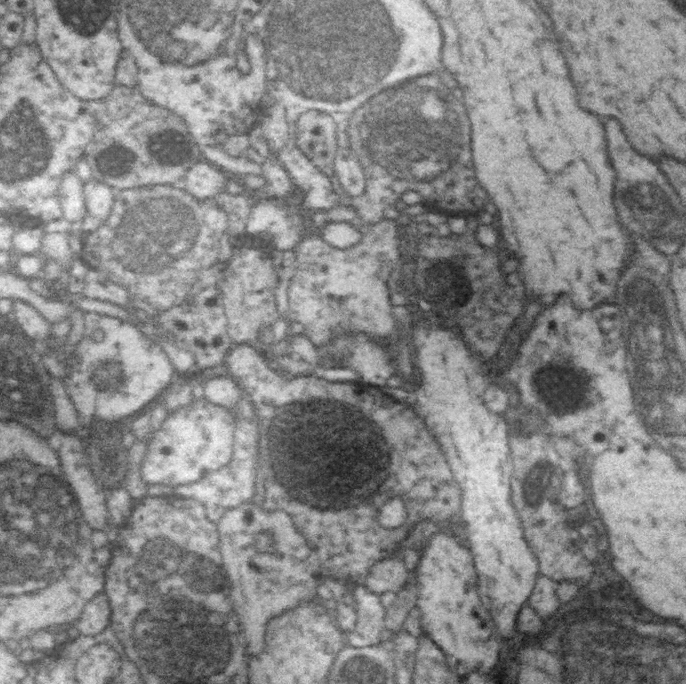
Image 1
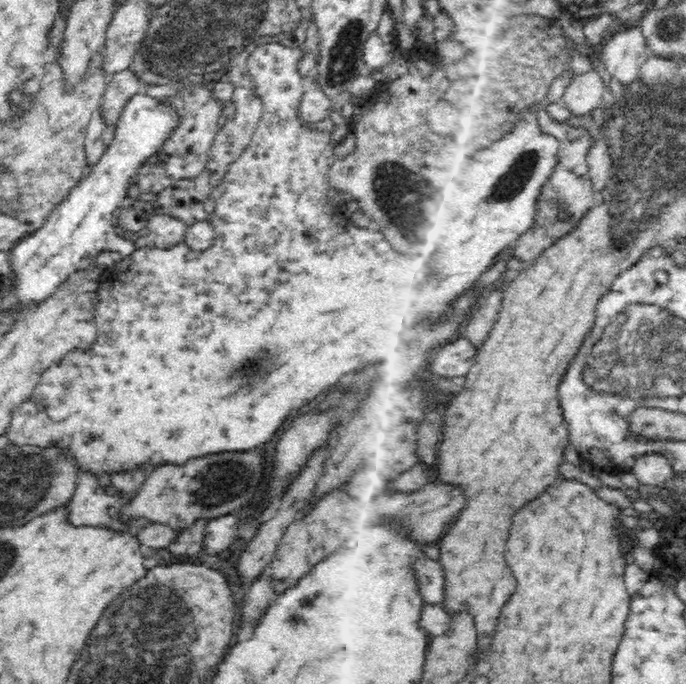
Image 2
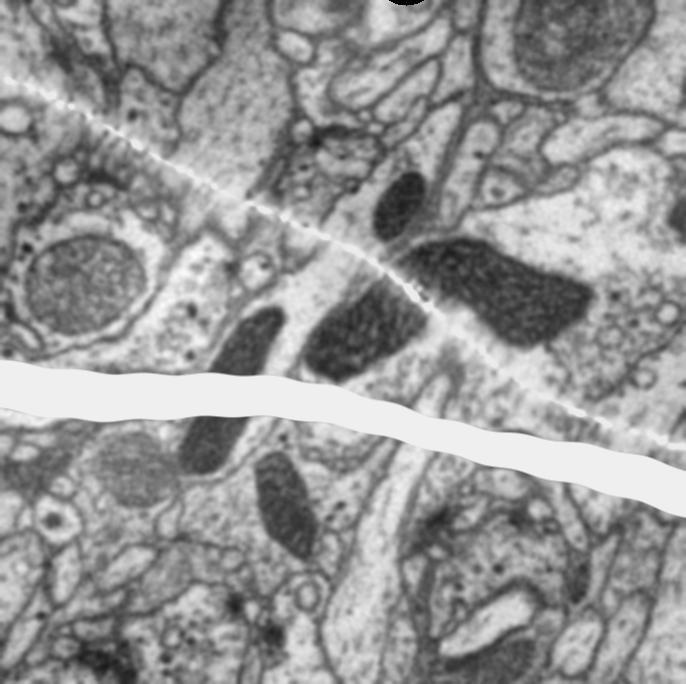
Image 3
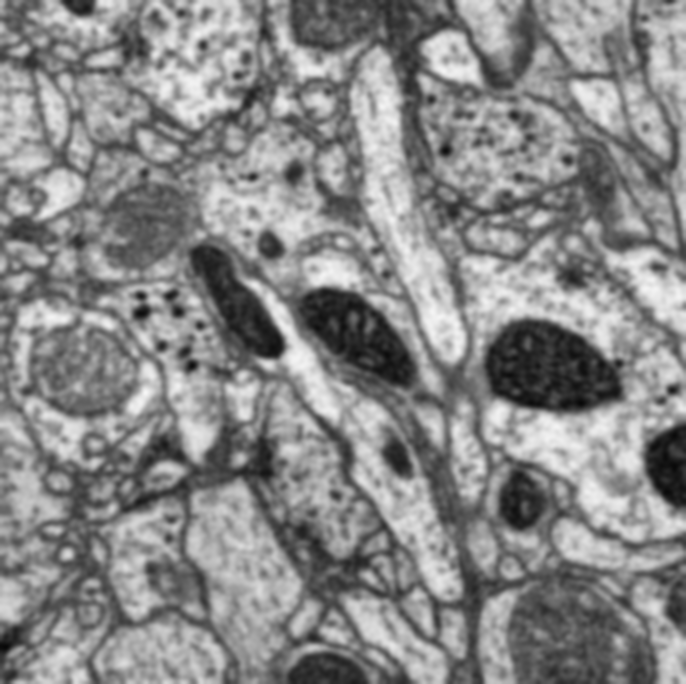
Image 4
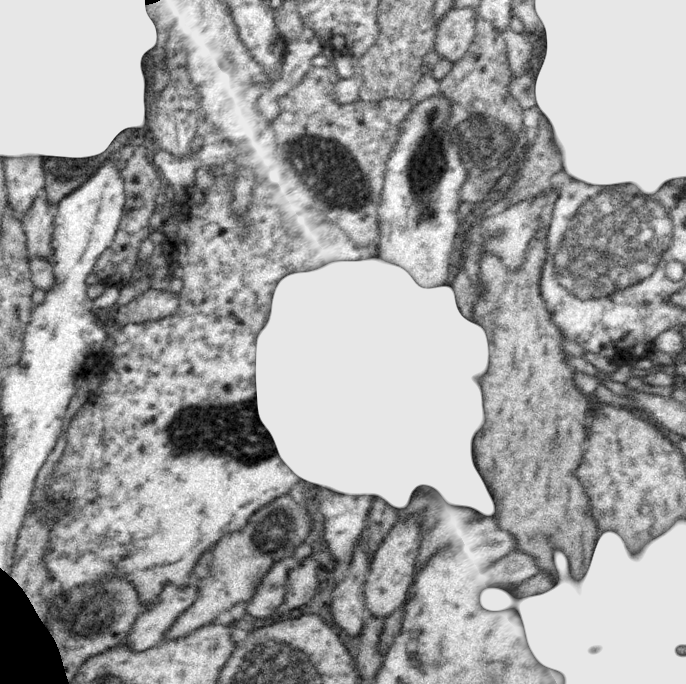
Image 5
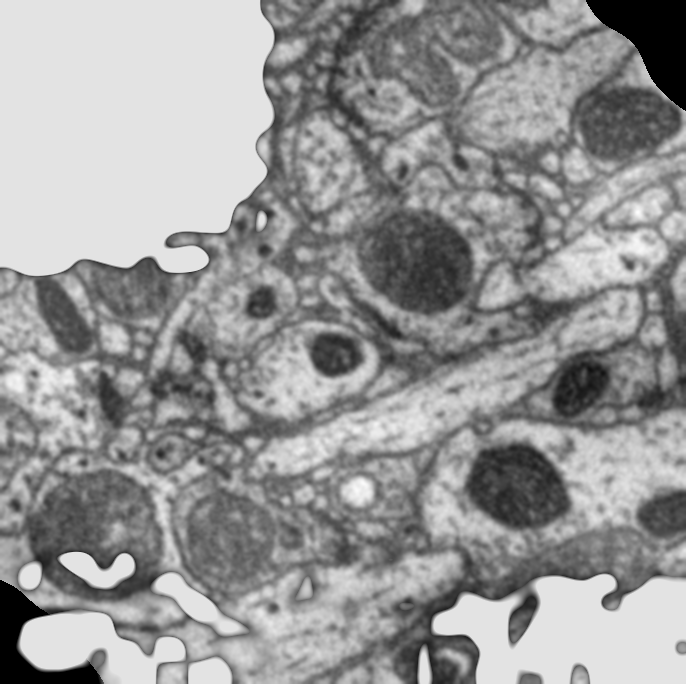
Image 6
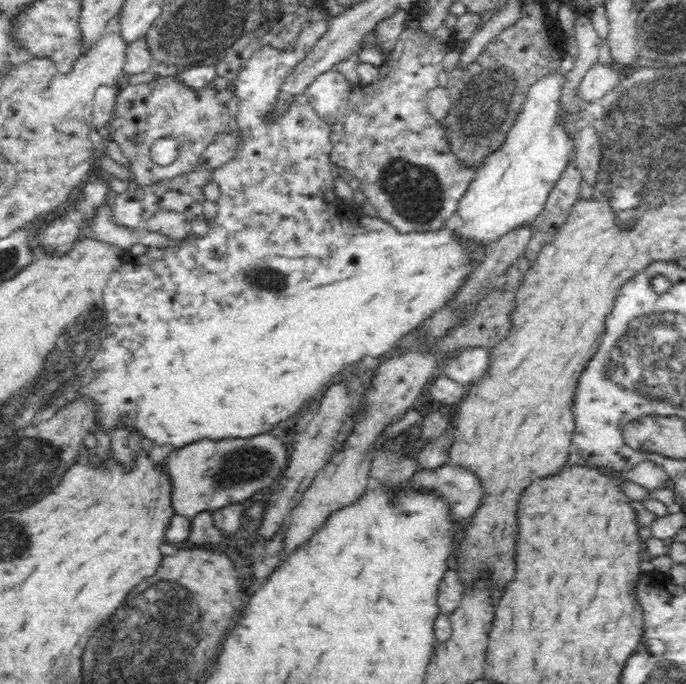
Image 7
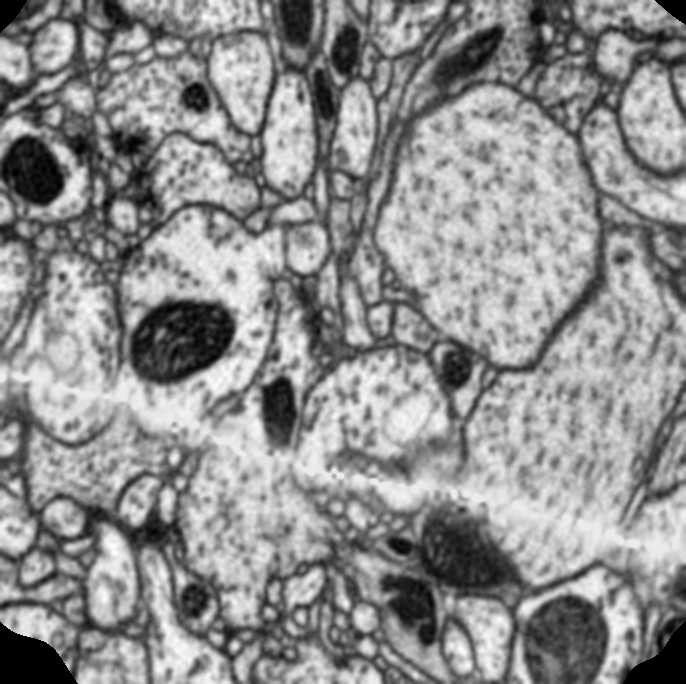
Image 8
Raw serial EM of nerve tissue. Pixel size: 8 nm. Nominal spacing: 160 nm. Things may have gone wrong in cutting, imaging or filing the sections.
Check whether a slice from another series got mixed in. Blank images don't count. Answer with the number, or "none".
8

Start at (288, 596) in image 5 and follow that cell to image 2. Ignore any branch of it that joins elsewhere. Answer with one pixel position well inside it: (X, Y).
(220, 534)

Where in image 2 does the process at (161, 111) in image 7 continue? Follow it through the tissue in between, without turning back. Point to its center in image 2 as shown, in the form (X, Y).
(197, 112)

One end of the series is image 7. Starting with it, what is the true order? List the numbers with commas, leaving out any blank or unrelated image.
7, 2, 5, 3, 4, 6, 1

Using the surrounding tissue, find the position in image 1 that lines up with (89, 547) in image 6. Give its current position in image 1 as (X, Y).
(334, 16)

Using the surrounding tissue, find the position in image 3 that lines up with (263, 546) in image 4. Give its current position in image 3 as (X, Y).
(271, 121)

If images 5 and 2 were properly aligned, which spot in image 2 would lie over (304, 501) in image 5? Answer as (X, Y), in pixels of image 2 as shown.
(244, 470)

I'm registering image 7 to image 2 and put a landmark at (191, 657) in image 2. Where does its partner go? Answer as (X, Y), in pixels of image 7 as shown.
(192, 650)

